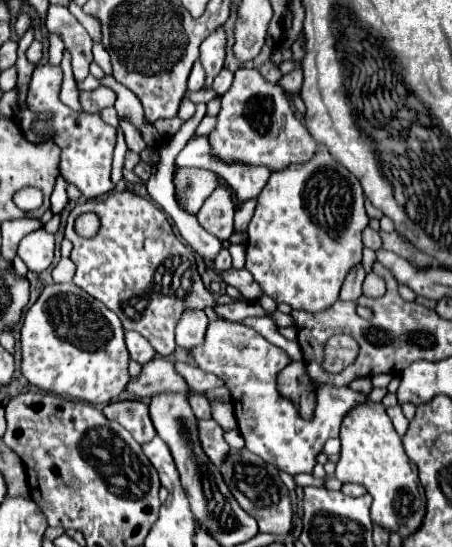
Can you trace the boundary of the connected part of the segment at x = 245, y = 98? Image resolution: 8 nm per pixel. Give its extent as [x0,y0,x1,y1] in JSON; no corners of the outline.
[210,69,318,169]

